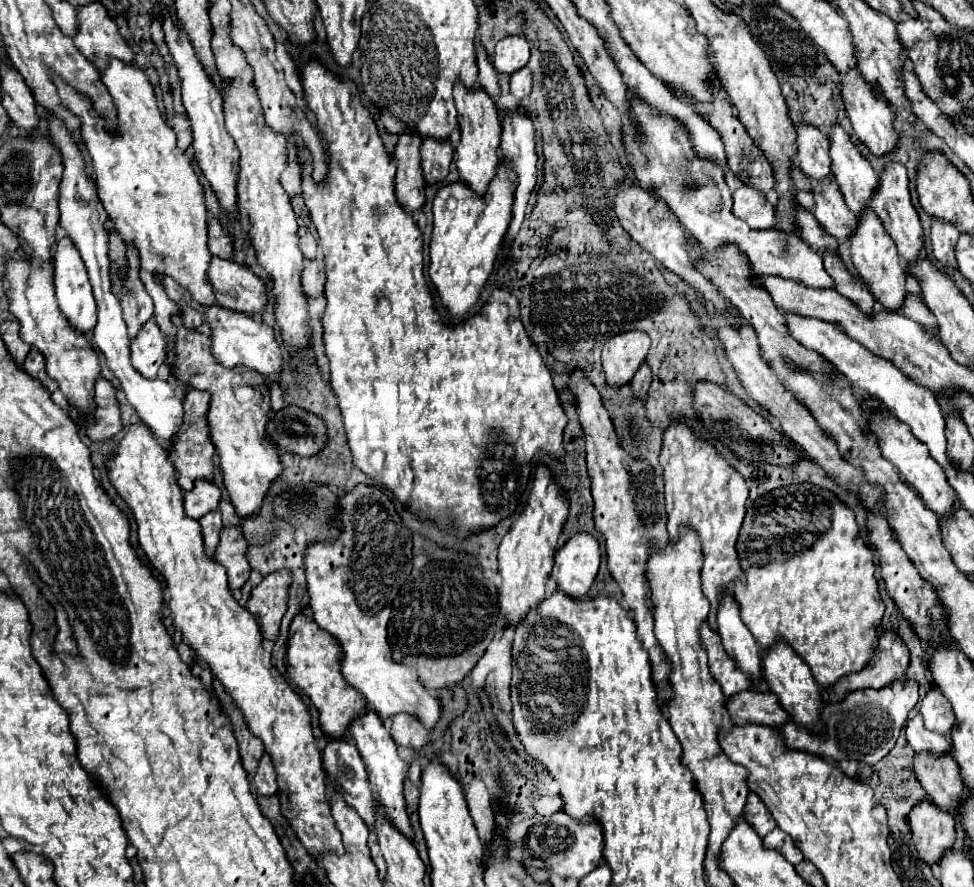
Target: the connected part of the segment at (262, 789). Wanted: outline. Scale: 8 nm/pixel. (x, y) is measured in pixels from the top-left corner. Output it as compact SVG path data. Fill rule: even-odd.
M263 755L261 763L259 763L259 769L257 769L255 777L251 779L251 785L253 785L253 789L257 791L257 795L261 795L261 797L271 797L271 795L277 793L275 769L273 769L273 765L271 765L269 755Z

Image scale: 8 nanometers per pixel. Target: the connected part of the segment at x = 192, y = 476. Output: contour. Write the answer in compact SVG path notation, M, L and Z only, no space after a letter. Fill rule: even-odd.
M197 389L187 391L187 395L183 399L183 409L185 409L183 423L181 423L177 435L173 437L173 447L169 449L169 457L173 461L173 467L179 473L177 483L183 491L189 491L193 487L193 481L197 481L197 479L211 479L211 473L213 473L215 447L209 439L207 421L205 421L207 405L209 405L209 393L207 391L197 391Z

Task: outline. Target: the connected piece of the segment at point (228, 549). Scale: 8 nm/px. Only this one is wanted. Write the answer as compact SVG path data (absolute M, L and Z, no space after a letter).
M239 525L225 527L221 531L221 539L215 549L213 559L227 569L231 591L241 589L249 579L251 567L245 559L245 551L247 551L247 541L241 533L241 527Z

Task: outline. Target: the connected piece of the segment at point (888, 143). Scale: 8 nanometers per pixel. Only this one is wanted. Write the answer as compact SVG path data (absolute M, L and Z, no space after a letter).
M853 69L845 75L841 75L841 97L843 97L843 103L845 103L845 111L847 111L847 115L853 123L855 135L871 149L871 153L883 155L887 151L893 151L899 133L893 129L893 123L891 123L893 109L887 103L887 99L883 99L879 89L873 87L871 83L867 83L863 79L863 75L857 69Z

